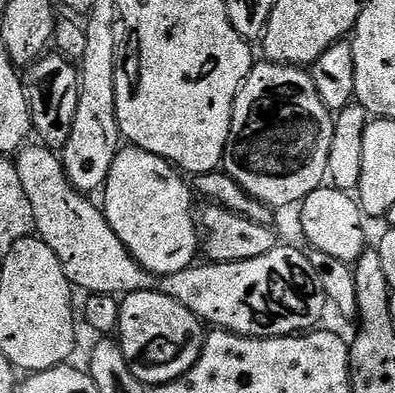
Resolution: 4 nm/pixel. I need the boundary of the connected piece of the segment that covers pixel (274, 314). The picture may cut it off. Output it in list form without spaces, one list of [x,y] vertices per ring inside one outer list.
[[[27,144],[18,151],[16,165],[20,184],[24,184],[24,192],[28,196],[28,204],[32,204],[32,216],[37,237],[42,239],[52,252],[56,252],[56,260],[64,268],[64,276],[68,276],[71,287],[79,291],[86,290],[87,295],[112,294],[123,296],[141,290],[156,289],[166,293],[174,300],[194,313],[207,327],[227,330],[249,338],[286,338],[290,334],[309,332],[319,325],[318,322],[328,311],[328,299],[324,292],[324,284],[320,284],[320,276],[316,276],[316,268],[308,260],[301,249],[279,244],[274,249],[255,259],[242,259],[239,262],[207,261],[207,266],[195,264],[180,272],[163,274],[157,279],[155,275],[138,263],[128,252],[128,248],[112,232],[105,213],[89,202],[85,193],[77,190],[66,175],[61,157],[45,144]]]

